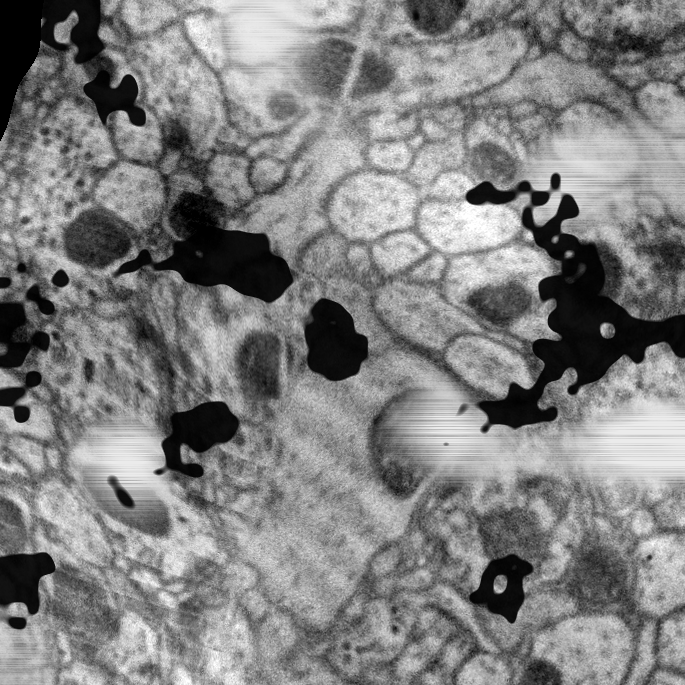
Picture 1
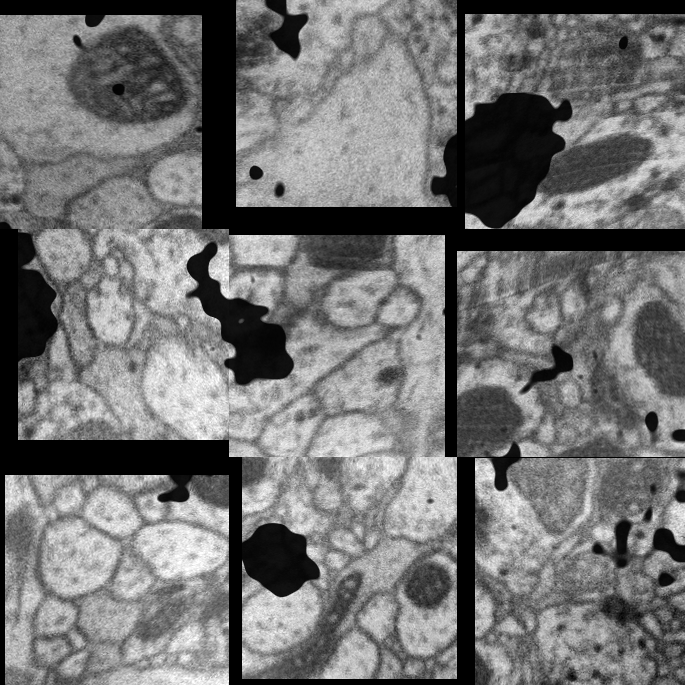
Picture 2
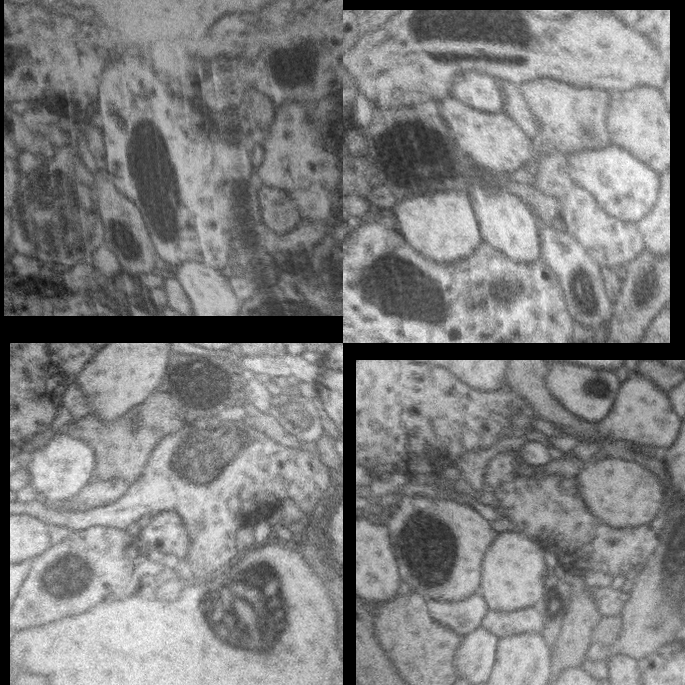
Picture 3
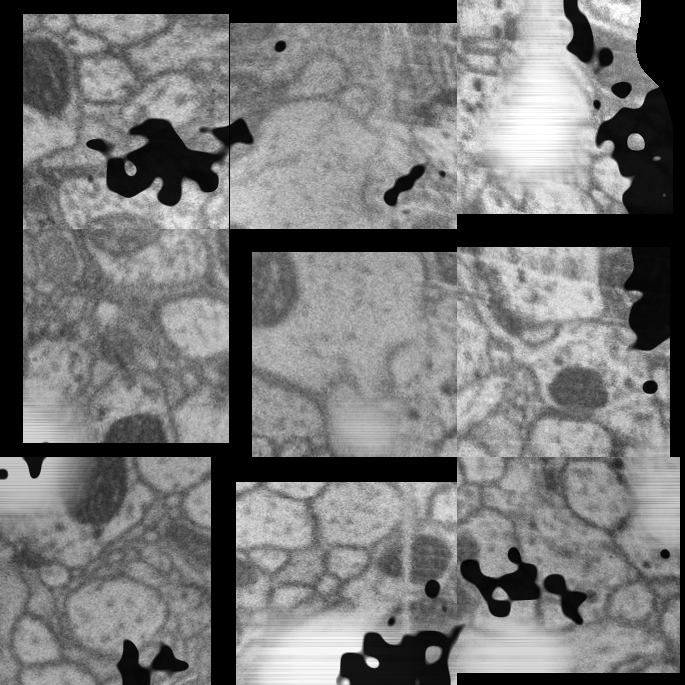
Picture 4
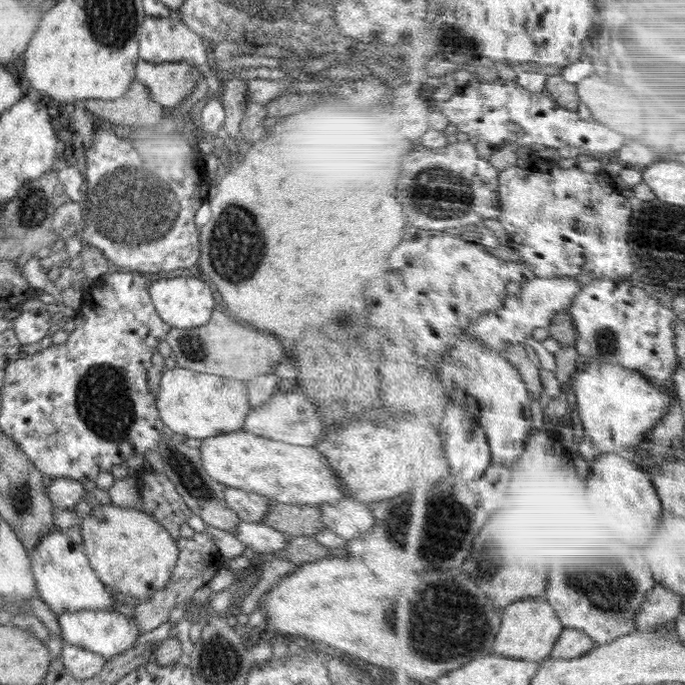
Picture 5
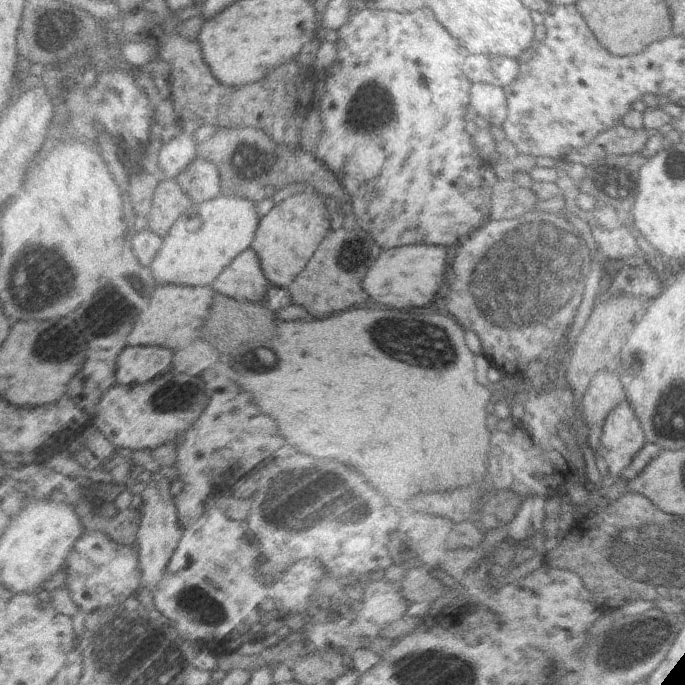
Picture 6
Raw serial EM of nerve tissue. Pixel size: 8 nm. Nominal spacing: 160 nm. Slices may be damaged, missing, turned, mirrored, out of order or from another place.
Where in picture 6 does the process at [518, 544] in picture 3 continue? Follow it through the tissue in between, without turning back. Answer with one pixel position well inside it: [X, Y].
[199, 247]

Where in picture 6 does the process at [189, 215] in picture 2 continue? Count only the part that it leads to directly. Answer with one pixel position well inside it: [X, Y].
[284, 239]

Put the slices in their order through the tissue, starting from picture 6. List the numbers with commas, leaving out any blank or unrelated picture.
6, 5, 4, 1, 2, 3

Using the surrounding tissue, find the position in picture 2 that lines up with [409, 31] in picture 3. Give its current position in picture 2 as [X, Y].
[20, 501]

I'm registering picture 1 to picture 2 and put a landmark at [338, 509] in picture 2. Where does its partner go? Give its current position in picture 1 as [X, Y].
[645, 268]

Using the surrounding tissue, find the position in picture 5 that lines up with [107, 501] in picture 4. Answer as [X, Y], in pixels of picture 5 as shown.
[116, 424]

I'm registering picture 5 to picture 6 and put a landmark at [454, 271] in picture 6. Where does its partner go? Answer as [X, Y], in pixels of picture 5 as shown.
[168, 261]

